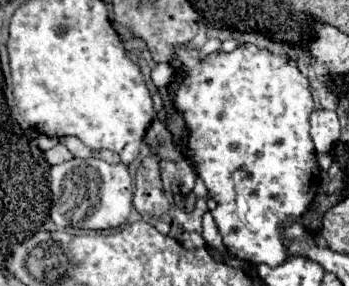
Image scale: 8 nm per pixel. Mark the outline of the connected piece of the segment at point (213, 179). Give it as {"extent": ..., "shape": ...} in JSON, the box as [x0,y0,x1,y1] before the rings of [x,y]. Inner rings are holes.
{"extent":[169,44,319,264],"shape":[[[183,44],[175,48],[175,60],[179,60],[183,68],[175,72],[169,94],[175,110],[181,112],[189,128],[185,158],[205,182],[209,196],[217,202],[211,214],[223,238],[223,246],[231,256],[251,264],[285,264],[289,254],[283,228],[291,218],[307,212],[319,188],[319,164],[309,136],[313,96],[307,78],[301,74],[295,56],[271,54],[255,44],[237,46],[233,52],[213,52],[205,58],[201,58],[197,48],[187,50]]]}

